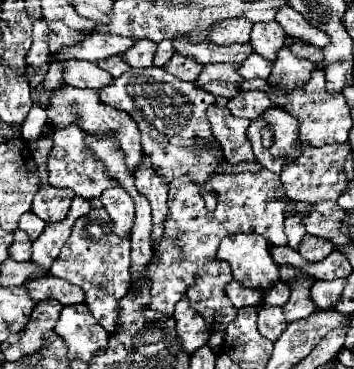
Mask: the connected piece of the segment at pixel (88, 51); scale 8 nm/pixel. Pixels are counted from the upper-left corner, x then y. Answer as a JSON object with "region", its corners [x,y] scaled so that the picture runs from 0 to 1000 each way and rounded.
{"region":[[[260,92],[243,103],[243,114],[226,114],[209,125],[209,136],[175,136],[175,146],[141,152],[141,163],[249,163],[249,168],[282,168],[311,152],[339,152],[356,146],[379,125],[379,103],[356,98],[322,98],[322,92]]]}

